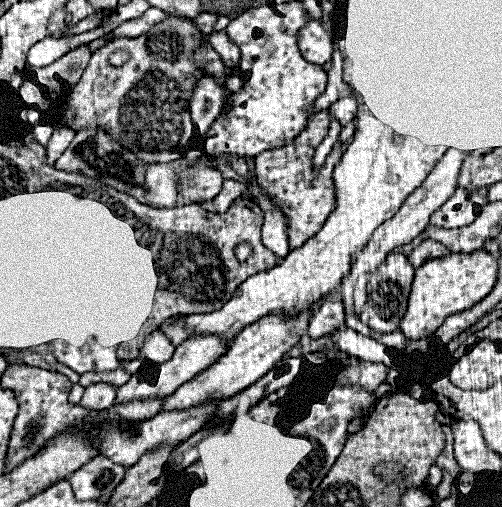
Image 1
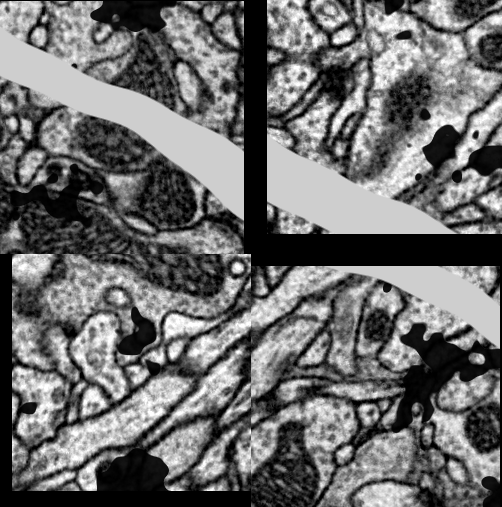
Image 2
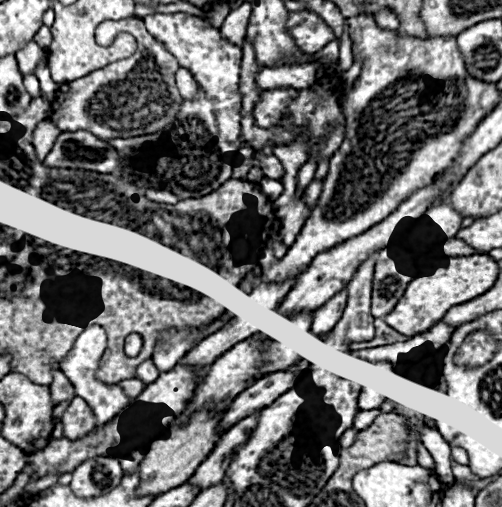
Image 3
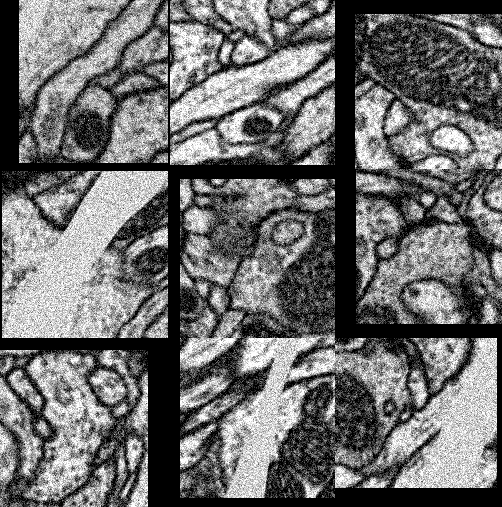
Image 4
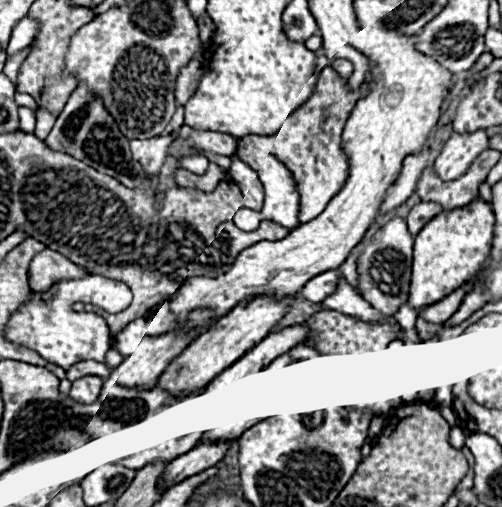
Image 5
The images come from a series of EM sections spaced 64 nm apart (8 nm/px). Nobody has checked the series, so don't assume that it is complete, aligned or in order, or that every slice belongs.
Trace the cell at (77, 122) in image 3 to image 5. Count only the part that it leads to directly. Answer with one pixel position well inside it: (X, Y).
(131, 56)

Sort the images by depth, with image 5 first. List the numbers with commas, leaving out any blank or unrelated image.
5, 1, 4, 2, 3

